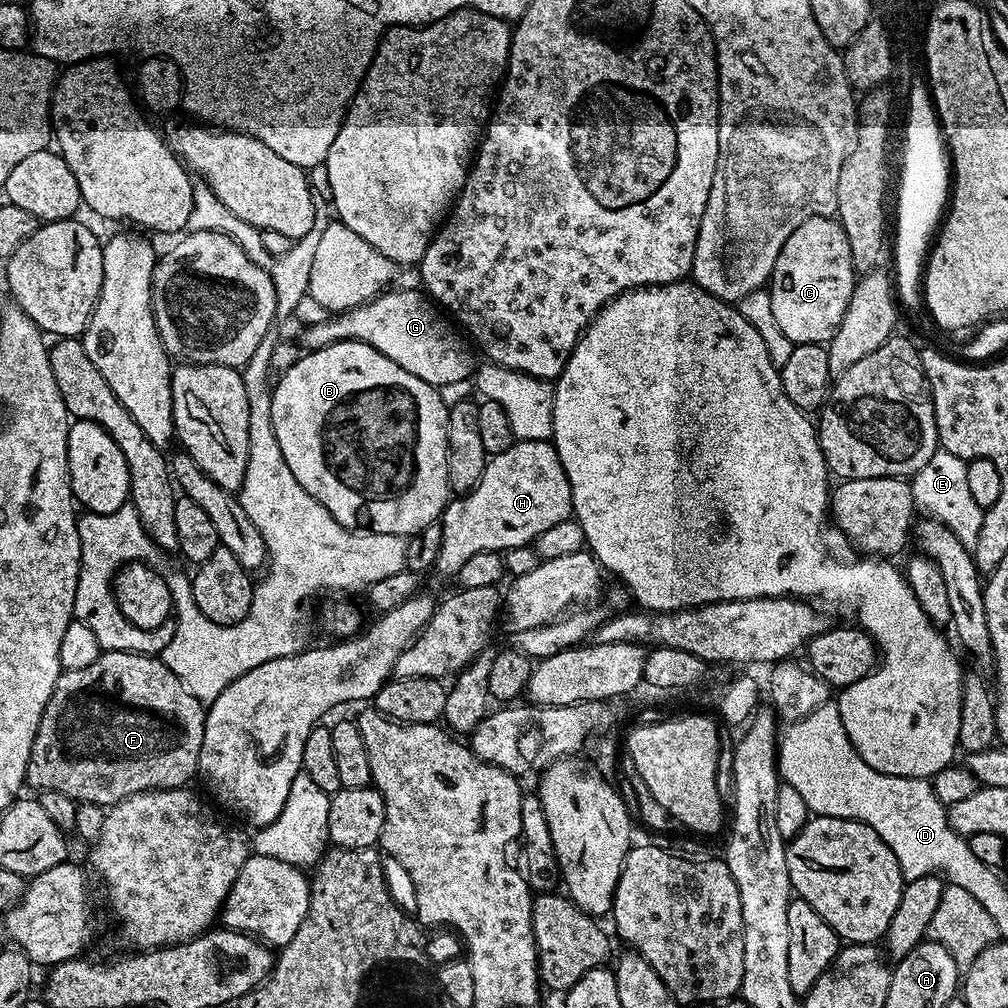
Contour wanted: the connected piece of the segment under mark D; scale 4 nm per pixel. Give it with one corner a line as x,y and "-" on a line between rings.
839,703
818,706
814,714
791,721
778,740
778,772
783,783
802,794
809,813
830,818
861,820
870,826
894,850
905,881
923,876
939,876
948,884
962,886
978,902
992,908
992,918
998,916
994,904
1000,896
990,888
997,869
986,866
970,850
967,839
950,826
948,809
934,794
932,781
918,776
882,774
874,766
866,766
854,750
842,726

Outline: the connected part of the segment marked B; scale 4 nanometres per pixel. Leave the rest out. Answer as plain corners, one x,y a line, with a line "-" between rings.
338,341
324,349
309,351
301,355
296,365
283,372
275,381
272,389
272,421
274,434
278,434
278,446
282,446
282,458
286,458
286,466
290,466
290,474
298,478
302,490
310,494
332,517
344,528
367,530
378,534
394,534
405,538
412,537
431,524
437,523
444,515
444,509
450,503
448,487
448,443
446,442
446,422
449,407
444,405
440,397
440,389
427,384
422,378
415,377
404,370
397,362
391,361
385,354
364,344
362,341

